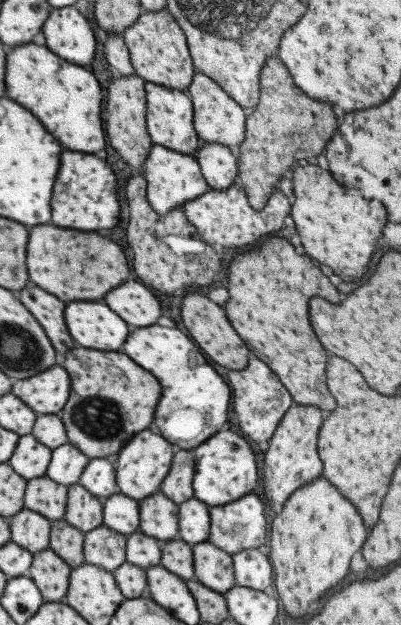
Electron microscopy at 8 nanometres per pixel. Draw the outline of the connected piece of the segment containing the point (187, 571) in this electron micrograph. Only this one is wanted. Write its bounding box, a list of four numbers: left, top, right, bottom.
[160,539,194,579]

